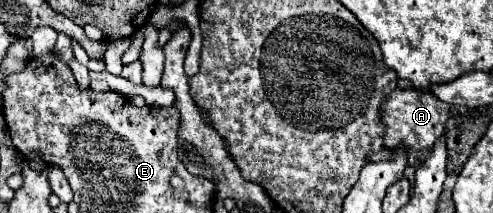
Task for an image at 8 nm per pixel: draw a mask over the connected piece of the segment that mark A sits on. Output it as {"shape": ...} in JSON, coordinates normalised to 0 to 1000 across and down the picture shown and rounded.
{"shape":[[[844,413],[803,423],[795,432],[795,460],[779,479],[775,563],[787,592],[783,638],[779,638],[779,685],[783,695],[819,685],[836,704],[876,695],[880,667],[897,638],[909,554],[913,554],[913,488],[884,460],[876,432],[852,432]]]}

